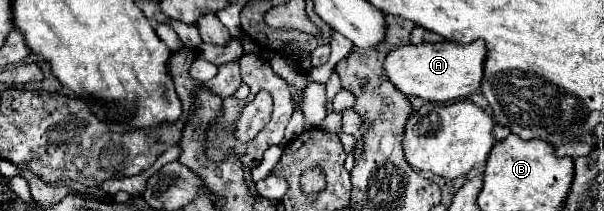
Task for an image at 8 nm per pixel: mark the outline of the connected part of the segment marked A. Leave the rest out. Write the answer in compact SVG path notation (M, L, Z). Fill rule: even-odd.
M477 39L467 45L459 45L455 41L441 43L425 43L425 45L405 45L393 49L385 59L385 71L389 81L405 95L417 95L427 101L447 103L451 99L469 97L471 93L481 89L483 65L487 57L485 41Z

